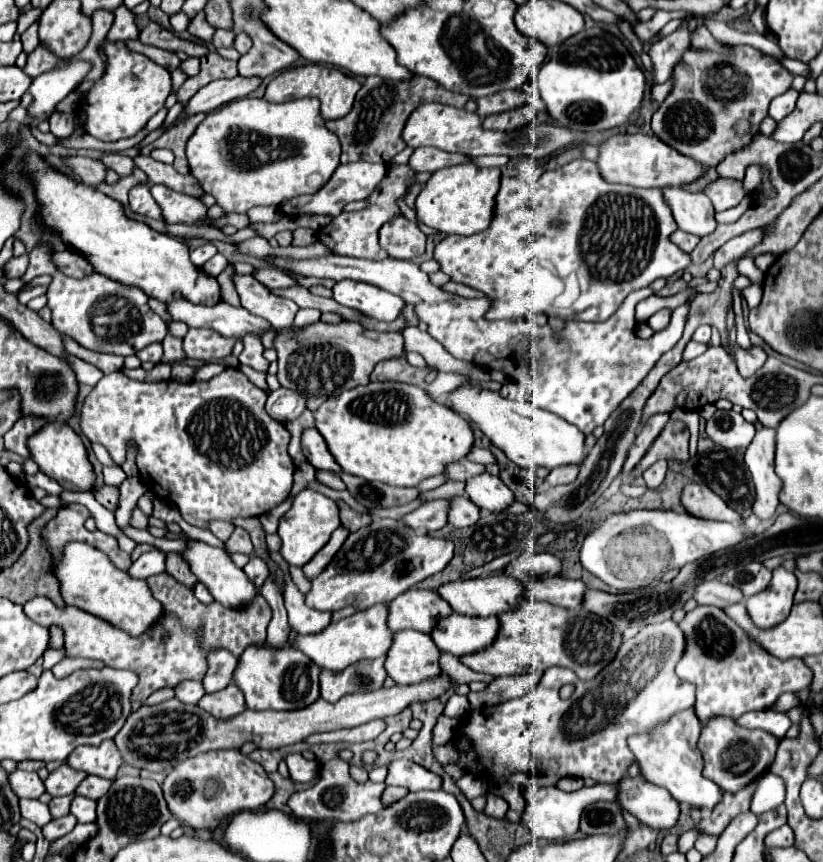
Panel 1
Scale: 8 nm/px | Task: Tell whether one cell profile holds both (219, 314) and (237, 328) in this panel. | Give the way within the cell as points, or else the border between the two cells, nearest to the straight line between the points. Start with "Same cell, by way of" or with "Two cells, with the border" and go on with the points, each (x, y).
Same cell, by way of (230, 317)

